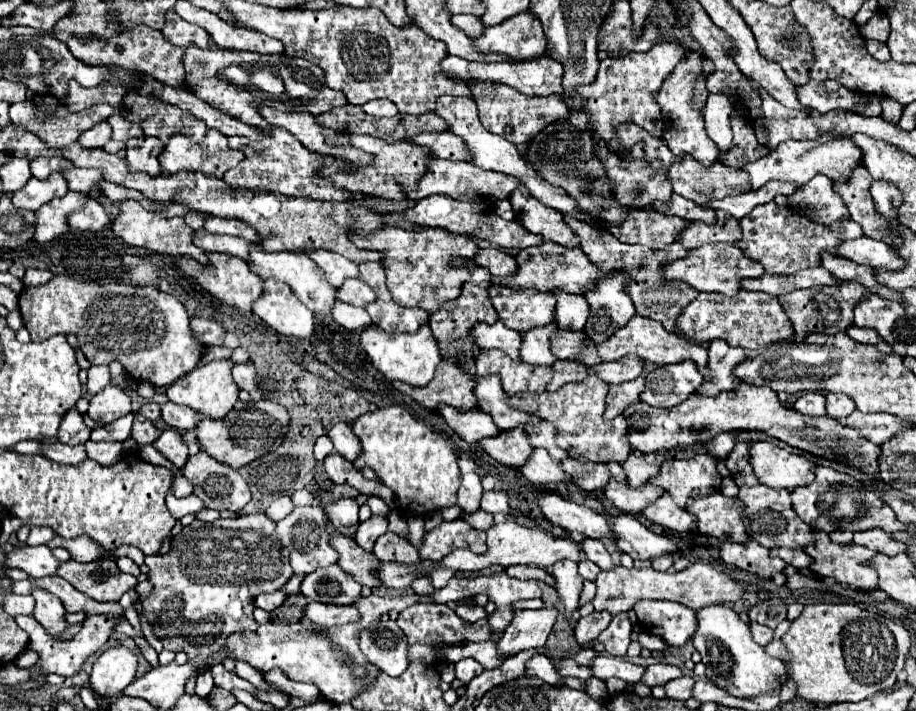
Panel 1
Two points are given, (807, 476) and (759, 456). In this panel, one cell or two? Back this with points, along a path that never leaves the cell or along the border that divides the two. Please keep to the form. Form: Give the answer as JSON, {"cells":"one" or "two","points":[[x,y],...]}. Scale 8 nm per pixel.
{"cells":"one","points":[[783,472]]}

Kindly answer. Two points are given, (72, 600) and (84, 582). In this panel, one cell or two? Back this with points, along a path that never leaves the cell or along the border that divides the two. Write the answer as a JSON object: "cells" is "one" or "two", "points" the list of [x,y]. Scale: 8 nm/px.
{"cells":"two","points":[[57,575],[62,576],[79,592],[87,594],[88,597],[94,598],[96,601],[119,601]]}

